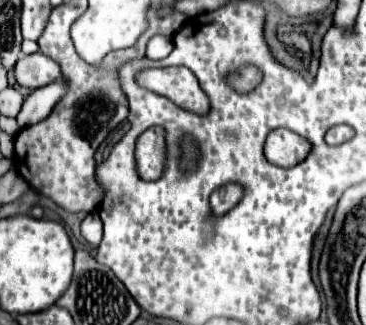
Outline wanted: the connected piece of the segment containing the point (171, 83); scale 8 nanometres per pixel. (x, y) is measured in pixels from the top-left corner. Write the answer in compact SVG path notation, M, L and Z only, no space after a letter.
M152 67L163 69L147 69L139 73L137 81L155 93L169 98L179 107L205 115L209 111L209 99L201 91L195 75L188 68L180 67Z

